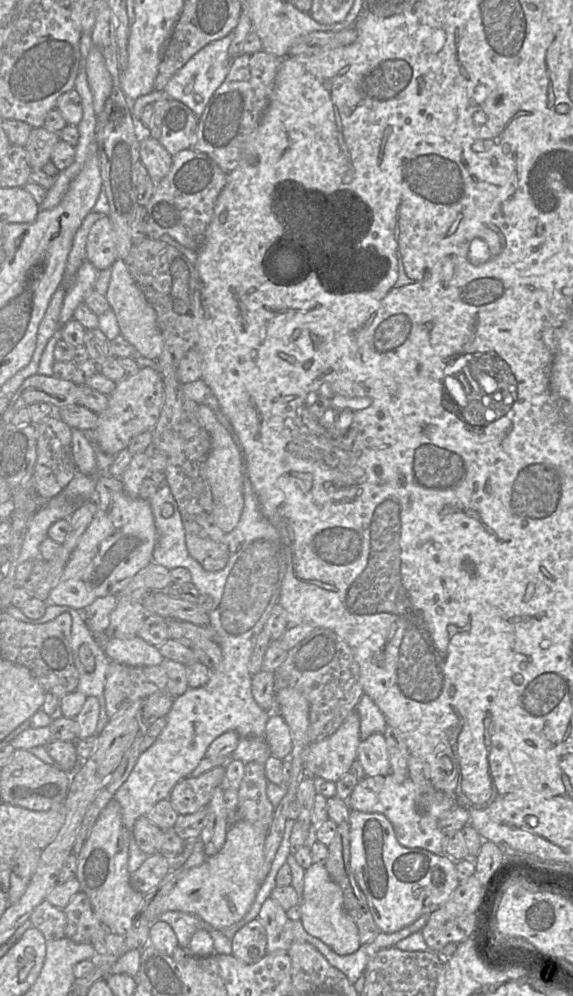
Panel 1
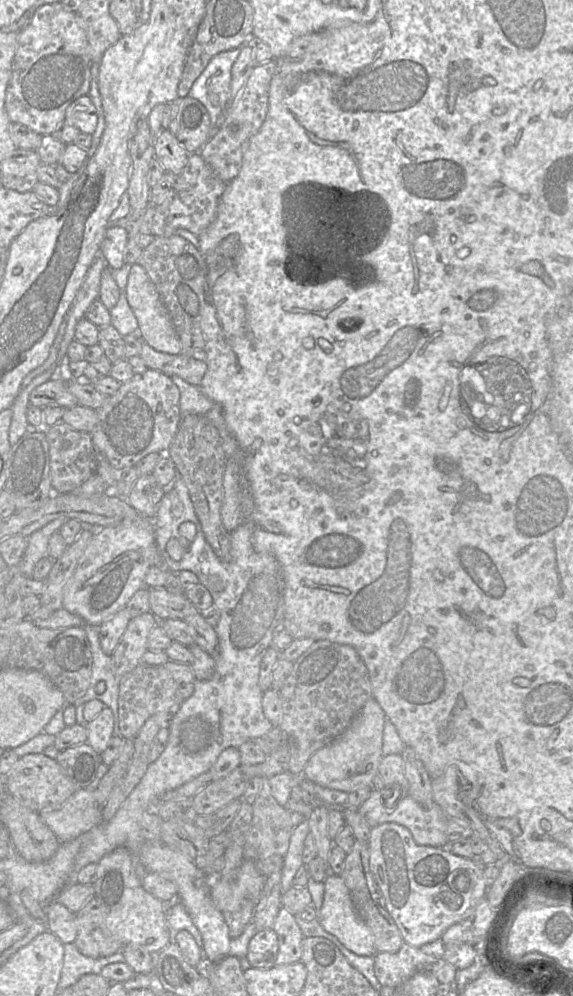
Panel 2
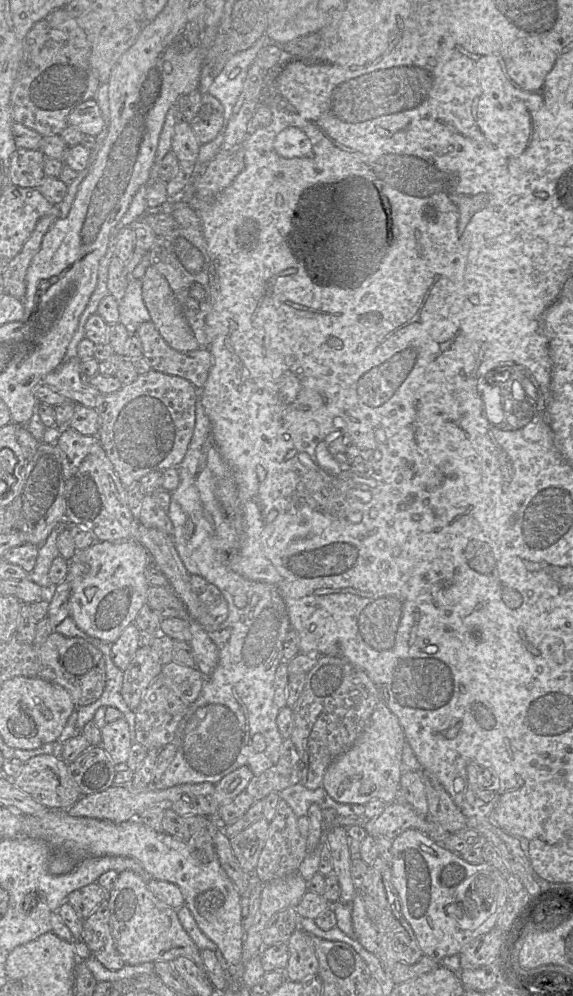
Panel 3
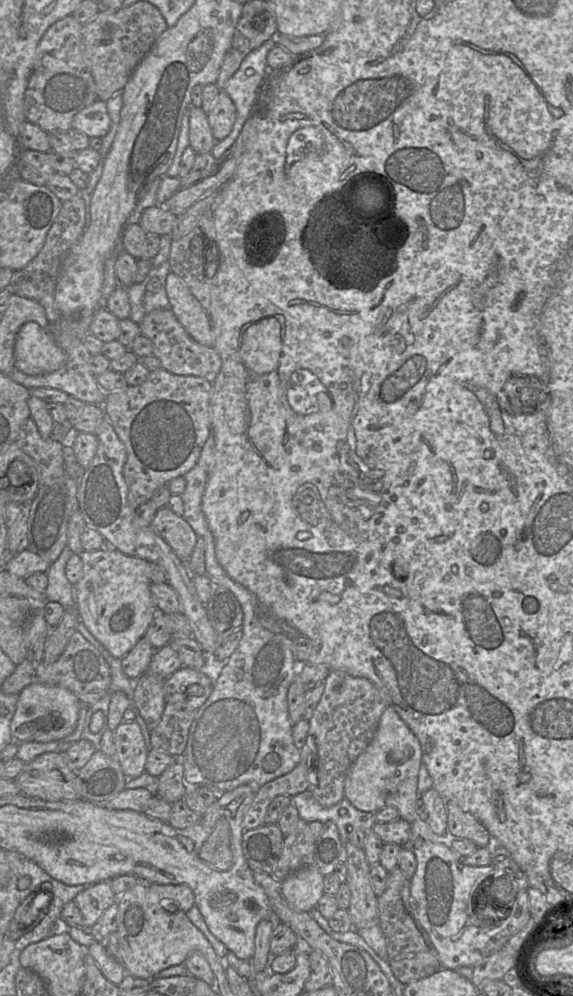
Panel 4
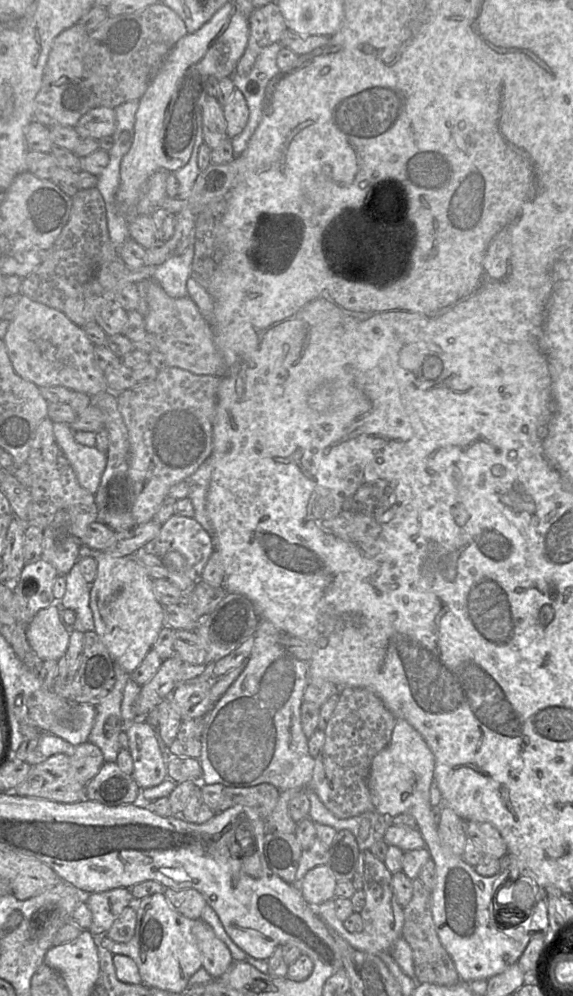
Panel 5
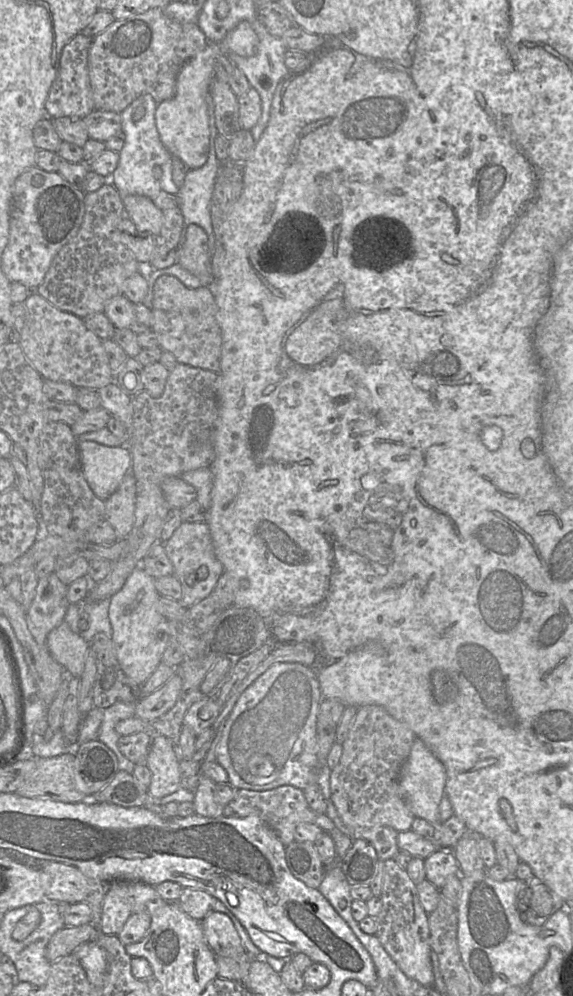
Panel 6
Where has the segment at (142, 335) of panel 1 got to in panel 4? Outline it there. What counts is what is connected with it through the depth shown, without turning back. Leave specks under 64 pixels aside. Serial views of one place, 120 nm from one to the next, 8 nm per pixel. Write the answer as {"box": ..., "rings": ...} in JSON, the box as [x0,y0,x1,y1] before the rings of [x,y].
{"box":[165,273,213,346],"rings":[[[174,273],[165,280],[165,291],[170,309],[193,340],[205,346],[213,346],[213,331],[209,316],[189,288]]]}

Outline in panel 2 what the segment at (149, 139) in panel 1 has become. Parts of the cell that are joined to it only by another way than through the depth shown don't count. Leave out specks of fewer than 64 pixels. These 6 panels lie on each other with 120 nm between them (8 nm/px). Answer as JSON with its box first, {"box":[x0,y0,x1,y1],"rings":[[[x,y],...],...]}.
{"box":[154,130,189,175],"rings":[[[163,130],[154,142],[155,158],[166,172],[178,175],[188,162],[189,152],[168,130]]]}

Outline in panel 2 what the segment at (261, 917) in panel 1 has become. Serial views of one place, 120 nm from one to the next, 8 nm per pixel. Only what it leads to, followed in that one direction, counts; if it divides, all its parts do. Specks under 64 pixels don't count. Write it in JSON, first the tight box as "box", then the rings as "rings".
{"box":[273,906,304,965],"rings":[[[283,906],[275,918],[273,931],[277,935],[279,943],[275,965],[300,962],[304,936],[296,923],[295,916]]]}

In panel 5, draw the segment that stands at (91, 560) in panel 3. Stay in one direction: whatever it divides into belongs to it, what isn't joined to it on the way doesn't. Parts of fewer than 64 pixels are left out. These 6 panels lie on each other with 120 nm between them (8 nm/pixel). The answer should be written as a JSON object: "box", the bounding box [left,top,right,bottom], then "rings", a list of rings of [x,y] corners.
{"box":[81,548,163,675],"rings":[[[81,548],[81,557],[90,556],[97,561],[97,575],[90,588],[89,606],[93,613],[94,631],[105,645],[113,661],[129,675],[141,664],[152,649],[160,629],[163,627],[160,604],[152,591],[152,579],[145,568],[129,557],[114,557],[105,551]]]}

